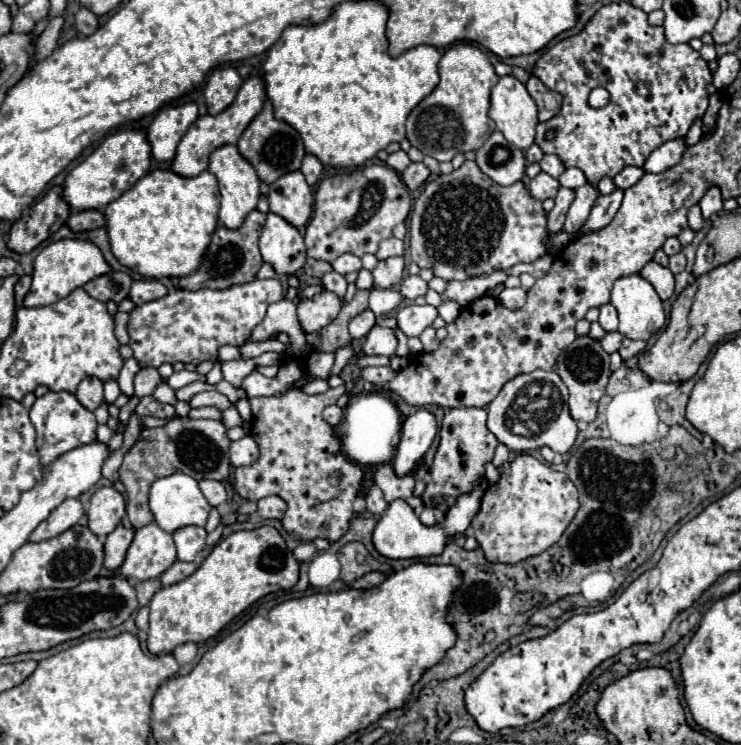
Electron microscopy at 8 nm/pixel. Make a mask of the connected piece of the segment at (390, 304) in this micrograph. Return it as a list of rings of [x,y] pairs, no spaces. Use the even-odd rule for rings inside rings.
[[[371,288],[369,290],[369,308],[377,316],[383,316],[383,314],[391,312],[393,308],[397,308],[401,300],[403,300],[403,296],[397,290],[393,290],[393,288],[387,288],[387,290]]]

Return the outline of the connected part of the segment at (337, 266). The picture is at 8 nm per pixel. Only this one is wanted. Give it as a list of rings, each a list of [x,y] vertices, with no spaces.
[[[343,254],[337,260],[331,262],[333,270],[339,274],[347,274],[347,272],[359,272],[361,270],[361,258],[353,256],[353,254]]]

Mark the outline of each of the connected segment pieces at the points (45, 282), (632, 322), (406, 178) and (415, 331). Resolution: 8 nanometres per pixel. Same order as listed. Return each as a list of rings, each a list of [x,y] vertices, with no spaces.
[[[63,238],[47,244],[33,262],[33,284],[25,298],[25,306],[49,306],[65,296],[69,296],[75,288],[111,272],[111,266],[103,258],[101,250],[91,240],[81,238]]]
[[[631,274],[615,280],[611,290],[611,304],[619,312],[619,332],[631,340],[649,340],[665,324],[665,312],[659,294],[653,284],[647,282],[641,274]]]
[[[411,162],[411,164],[401,172],[401,178],[403,178],[403,182],[405,182],[405,186],[407,186],[409,190],[417,190],[419,186],[423,186],[423,184],[427,182],[429,170],[427,170],[427,166],[421,164],[421,162]]]
[[[411,304],[411,306],[405,306],[397,314],[397,324],[407,336],[419,336],[425,328],[429,328],[433,324],[433,320],[437,316],[439,316],[437,308],[431,304],[423,304],[423,306]]]

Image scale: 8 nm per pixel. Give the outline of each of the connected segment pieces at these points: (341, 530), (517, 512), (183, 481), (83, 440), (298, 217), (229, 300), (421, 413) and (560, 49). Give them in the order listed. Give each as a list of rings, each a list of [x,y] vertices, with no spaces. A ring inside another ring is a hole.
[[[345,386],[329,388],[327,392],[315,394],[315,396],[305,394],[301,390],[293,390],[293,392],[287,392],[283,396],[267,396],[267,398],[263,396],[263,398],[251,398],[249,400],[251,410],[253,410],[249,436],[259,444],[259,460],[255,460],[255,464],[239,466],[235,470],[235,490],[239,492],[241,498],[253,500],[253,502],[257,502],[265,496],[271,496],[271,494],[281,496],[289,504],[287,512],[281,520],[283,528],[289,532],[291,538],[295,538],[299,542],[303,542],[303,540],[309,542],[309,540],[315,540],[315,538],[327,538],[329,542],[335,542],[347,532],[349,520],[353,518],[355,494],[353,492],[343,492],[343,490],[349,484],[357,486],[357,490],[359,490],[363,470],[353,460],[347,460],[347,454],[343,452],[341,442],[333,434],[333,428],[321,416],[323,408],[327,404],[335,404],[335,400],[343,392],[345,392]],[[299,506],[311,506],[311,508],[305,510],[305,512],[299,512]]]
[[[519,454],[499,482],[485,490],[481,510],[471,522],[471,534],[477,538],[489,562],[517,564],[553,546],[571,524],[577,510],[577,488],[565,472],[553,470],[531,454]]]
[[[175,472],[171,476],[165,476],[165,478],[159,478],[153,482],[151,492],[149,492],[149,508],[151,508],[155,524],[159,528],[163,528],[165,532],[175,532],[185,526],[205,526],[209,510],[211,510],[209,502],[201,494],[197,482],[183,472]]]
[[[47,392],[45,396],[37,398],[33,408],[29,410],[31,422],[37,430],[37,450],[39,450],[39,462],[41,466],[49,466],[55,458],[69,452],[75,446],[87,444],[95,440],[97,420],[91,410],[87,410],[83,404],[79,404],[77,396],[71,392]]]
[[[297,170],[275,180],[269,186],[269,206],[271,212],[279,214],[297,228],[307,224],[313,212],[313,192],[305,176]]]
[[[277,278],[253,280],[249,284],[231,286],[227,290],[173,290],[167,296],[141,304],[129,314],[129,346],[133,358],[141,368],[169,362],[201,364],[205,360],[215,362],[219,348],[225,344],[241,348],[251,340],[251,330],[265,318],[269,304],[283,300],[283,288]]]
[[[421,408],[415,414],[407,416],[401,428],[401,440],[397,444],[397,452],[393,458],[393,468],[399,476],[411,474],[422,460],[429,446],[437,436],[437,420],[435,416]]]
[[[613,2],[613,4],[607,4],[607,6],[599,8],[599,12],[589,20],[589,24],[585,26],[583,32],[579,32],[577,36],[567,38],[567,40],[561,40],[561,42],[557,42],[555,46],[551,46],[551,48],[535,62],[531,74],[537,76],[549,90],[555,90],[555,92],[559,92],[559,94],[563,96],[561,112],[559,112],[555,118],[551,118],[549,122],[537,124],[537,136],[535,136],[537,146],[539,146],[545,154],[555,154],[555,156],[559,156],[561,162],[565,164],[565,168],[571,168],[571,166],[581,168],[583,174],[587,176],[587,180],[589,180],[593,186],[597,186],[597,182],[599,182],[603,176],[613,178],[613,176],[619,174],[625,166],[643,166],[645,160],[649,158],[649,154],[651,154],[655,148],[659,148],[663,142],[673,140],[673,138],[683,138],[683,136],[687,134],[687,130],[691,128],[691,124],[705,114],[705,110],[707,110],[707,84],[711,82],[709,64],[699,56],[699,52],[695,52],[689,44],[667,44],[667,40],[665,40],[665,36],[663,36],[663,28],[661,28],[661,26],[649,26],[647,14],[645,14],[641,8],[635,8],[635,6],[629,4],[629,2]],[[597,86],[603,86],[603,88],[607,88],[607,92],[609,92],[609,104],[607,104],[605,108],[601,108],[601,110],[593,110],[593,108],[589,106],[589,102],[587,102],[589,92],[591,92],[593,88],[597,88]],[[549,130],[555,130],[555,138],[553,138],[553,140],[547,140],[547,138],[545,138],[545,134],[547,134]]]

